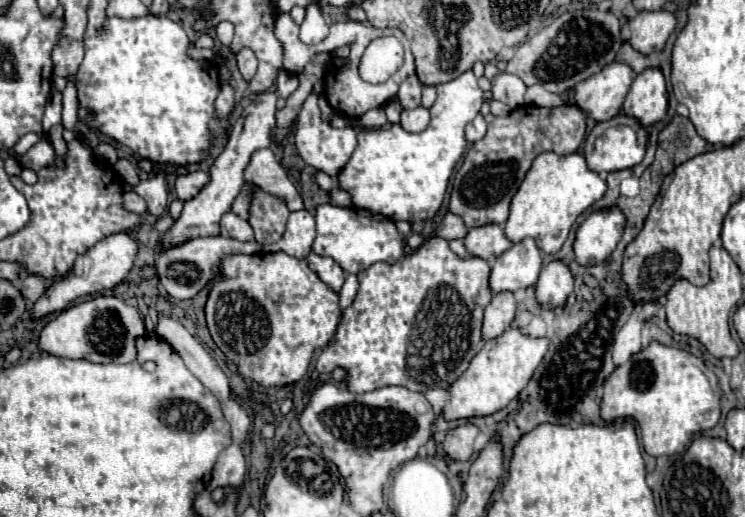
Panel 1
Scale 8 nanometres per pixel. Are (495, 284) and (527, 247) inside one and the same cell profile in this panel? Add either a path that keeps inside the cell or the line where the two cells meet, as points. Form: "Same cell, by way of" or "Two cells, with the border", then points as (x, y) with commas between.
Same cell, by way of (522, 271)

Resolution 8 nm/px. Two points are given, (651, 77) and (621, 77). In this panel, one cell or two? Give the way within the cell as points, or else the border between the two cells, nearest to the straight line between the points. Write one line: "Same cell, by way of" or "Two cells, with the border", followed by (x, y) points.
Two cells, with the border (622, 113), (624, 100), (627, 98), (628, 92), (630, 91), (635, 75)

